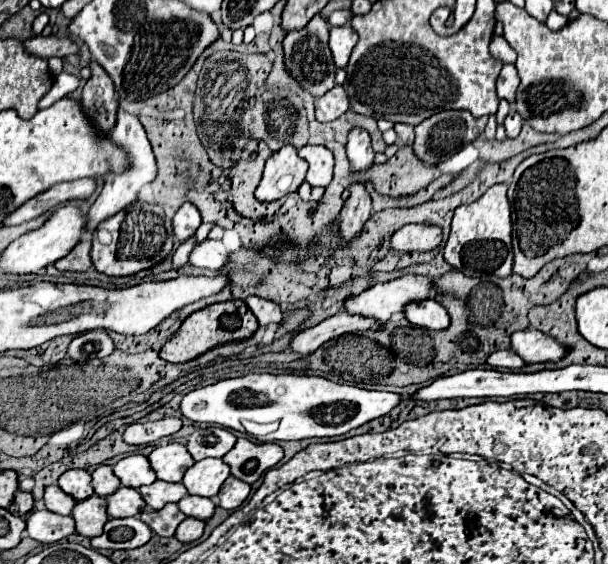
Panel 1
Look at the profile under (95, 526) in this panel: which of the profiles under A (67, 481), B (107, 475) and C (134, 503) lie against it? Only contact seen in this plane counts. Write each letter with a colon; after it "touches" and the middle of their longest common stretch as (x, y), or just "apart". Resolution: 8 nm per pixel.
A: touches (84, 499)
B: touches (98, 496)
C: touches (106, 508)

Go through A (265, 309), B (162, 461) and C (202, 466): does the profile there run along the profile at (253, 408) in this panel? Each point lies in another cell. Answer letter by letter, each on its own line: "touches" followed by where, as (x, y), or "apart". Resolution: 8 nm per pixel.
A: apart
B: apart
C: apart

